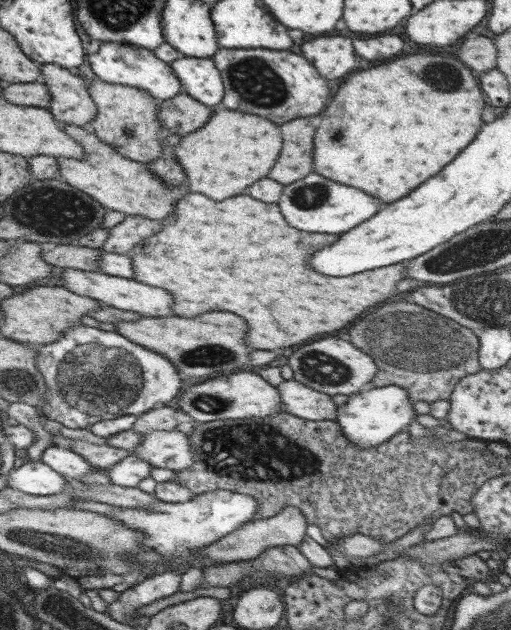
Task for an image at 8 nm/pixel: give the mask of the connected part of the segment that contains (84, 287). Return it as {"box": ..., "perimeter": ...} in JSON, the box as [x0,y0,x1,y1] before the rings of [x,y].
{"box":[60,268,174,317],"perimeter":[[[73,268],[62,270],[60,280],[62,280],[61,287],[66,288],[68,292],[72,292],[76,296],[87,296],[106,307],[136,312],[136,314],[140,314],[142,317],[167,317],[174,315],[172,310],[170,310],[170,306],[172,306],[170,294],[162,292],[160,288],[150,288],[150,286],[138,284],[134,280],[126,280],[126,278],[118,276],[108,276],[108,274],[98,271],[82,271]]]}

